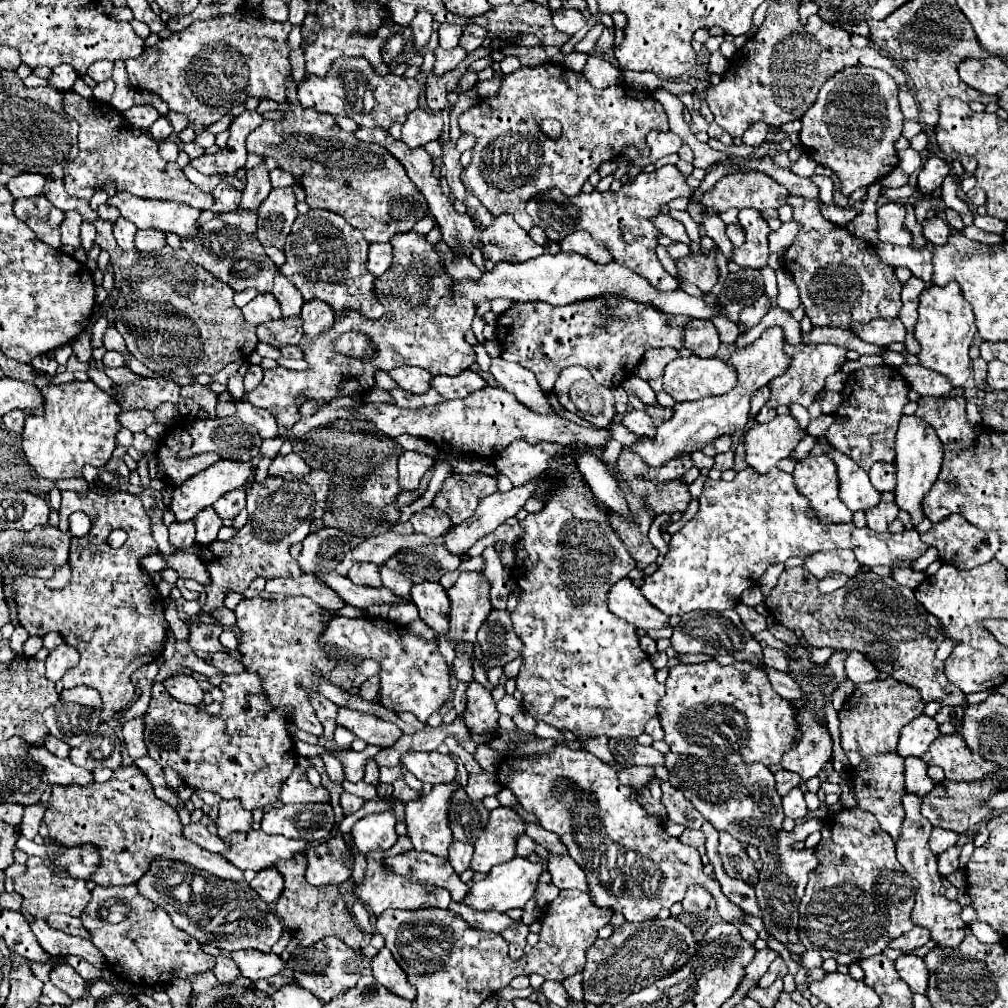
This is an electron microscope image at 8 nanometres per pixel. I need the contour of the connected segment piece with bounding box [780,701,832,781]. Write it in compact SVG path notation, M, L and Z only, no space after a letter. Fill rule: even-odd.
M794 701L794 707L798 711L800 731L802 739L796 747L792 747L782 757L782 769L792 771L800 775L804 781L818 775L824 767L824 763L832 755L832 739L830 731L822 725L818 725L812 717L812 707L802 707L798 701Z

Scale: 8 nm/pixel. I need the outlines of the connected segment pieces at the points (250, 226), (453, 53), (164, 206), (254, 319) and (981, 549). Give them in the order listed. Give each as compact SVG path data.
M236 209L232 213L220 213L216 217L222 219L224 223L228 223L228 225L236 225L238 229L242 229L246 233L254 233L256 231L256 219L258 219L258 213L256 211Z
M436 47L436 49L434 49L434 57L436 57L436 63L434 63L432 73L434 73L434 75L444 75L442 69L444 69L444 71L456 69L456 65L458 65L466 55L464 55L464 49L460 49L460 47L450 49L450 51L444 51L444 49Z
M116 193L108 199L118 207L122 217L132 221L138 229L158 229L162 233L176 233L180 239L192 239L198 233L200 211L178 201L154 201L132 197L132 193Z
M260 293L256 295L248 305L242 307L244 319L252 325L260 325L266 321L274 321L280 319L280 305L276 301L276 297L272 297L272 293Z
M950 515L944 521L932 525L932 529L928 533L922 533L922 541L926 545L938 549L938 557L942 563L950 563L958 569L972 569L972 567L978 567L978 565L992 561L996 555L996 549L1000 547L1000 539L994 531L986 533L986 531L974 527L972 523L968 523L960 515Z

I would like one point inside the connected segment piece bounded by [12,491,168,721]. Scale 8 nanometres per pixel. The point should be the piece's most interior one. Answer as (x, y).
(111, 613)

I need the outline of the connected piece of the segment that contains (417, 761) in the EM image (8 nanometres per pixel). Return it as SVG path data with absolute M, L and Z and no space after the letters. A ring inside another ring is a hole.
M438 751L426 753L404 753L400 763L414 773L420 781L436 785L436 783L450 783L456 777L456 763L450 755L442 755Z

